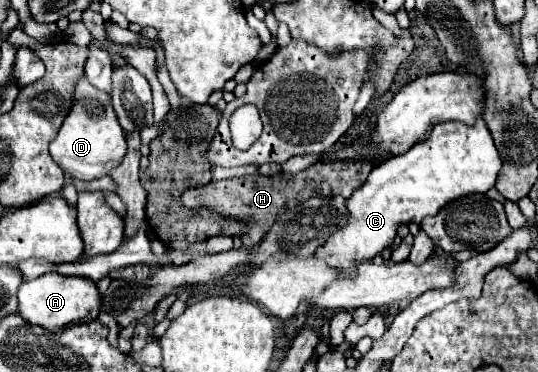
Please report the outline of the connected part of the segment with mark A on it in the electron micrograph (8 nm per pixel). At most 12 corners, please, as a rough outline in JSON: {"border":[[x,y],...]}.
{"border":[[45,273],[19,287],[19,315],[51,333],[101,311],[87,277]]}

